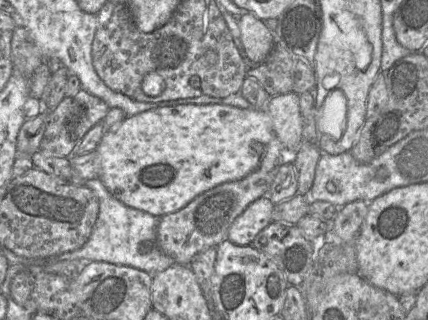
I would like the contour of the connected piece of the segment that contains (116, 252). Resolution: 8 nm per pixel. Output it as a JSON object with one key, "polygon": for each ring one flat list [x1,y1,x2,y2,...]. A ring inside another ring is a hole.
{"polygon":[[99,178,86,180,85,185,94,191,99,201,99,214,93,227,92,233,88,241,81,248,62,253,60,255,54,255,53,264,68,260,103,261,117,265,132,266,134,268,146,271,151,275,161,272,174,264,178,264,174,261,173,258,166,255,155,243,157,226,159,222,158,217,143,210,125,205,106,188,106,186],[143,241,153,242,151,251,146,254,140,253,139,250,140,244]]}

